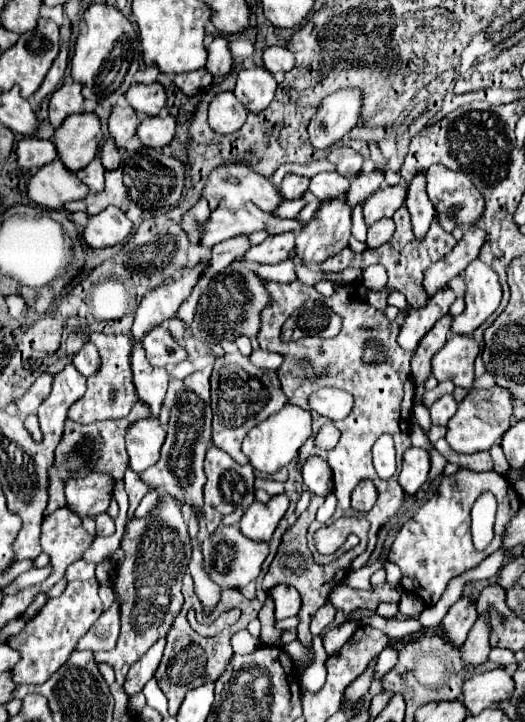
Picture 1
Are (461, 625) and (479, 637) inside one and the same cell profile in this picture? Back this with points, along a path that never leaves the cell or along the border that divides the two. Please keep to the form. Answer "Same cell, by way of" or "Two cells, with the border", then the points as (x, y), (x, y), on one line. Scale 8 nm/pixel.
Two cells, with the border (460, 649), (463, 647), (463, 644), (466, 644), (468, 637), (470, 637), (470, 633), (472, 632), (474, 623), (477, 621), (478, 617)

